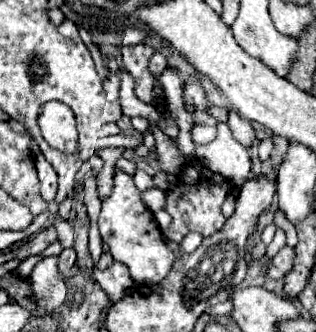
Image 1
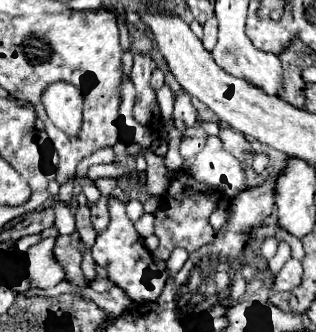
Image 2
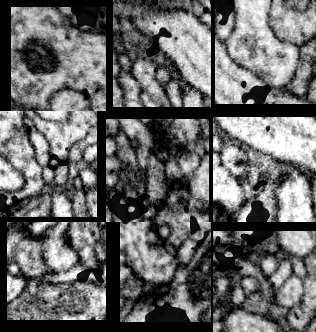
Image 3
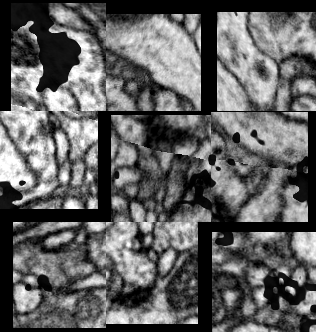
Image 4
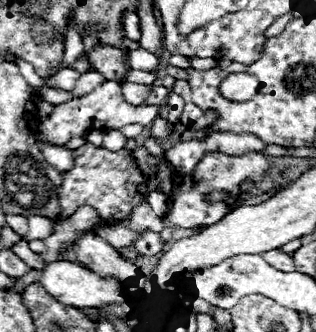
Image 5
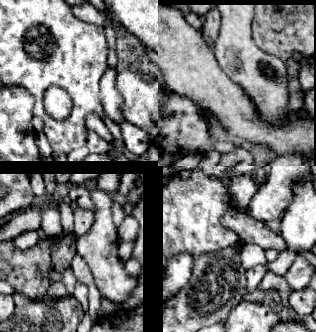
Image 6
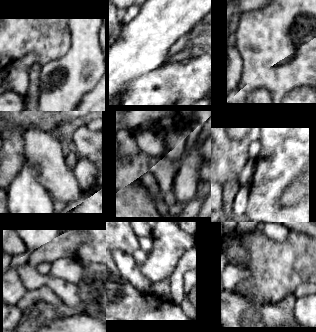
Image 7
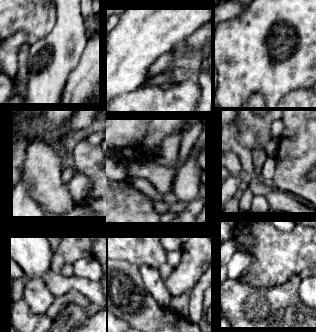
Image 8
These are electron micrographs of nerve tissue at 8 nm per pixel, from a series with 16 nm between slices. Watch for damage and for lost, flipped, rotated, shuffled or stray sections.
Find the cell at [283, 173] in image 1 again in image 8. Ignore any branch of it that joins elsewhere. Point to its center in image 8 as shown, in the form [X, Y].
[26, 244]

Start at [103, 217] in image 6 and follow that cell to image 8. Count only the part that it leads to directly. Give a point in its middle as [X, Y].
[200, 248]

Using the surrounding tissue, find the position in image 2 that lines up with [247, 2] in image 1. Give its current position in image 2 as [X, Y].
[225, 27]

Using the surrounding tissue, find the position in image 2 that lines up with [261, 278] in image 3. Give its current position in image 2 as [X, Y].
[260, 263]

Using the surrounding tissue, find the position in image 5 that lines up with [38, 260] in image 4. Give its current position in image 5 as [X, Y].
[112, 0]

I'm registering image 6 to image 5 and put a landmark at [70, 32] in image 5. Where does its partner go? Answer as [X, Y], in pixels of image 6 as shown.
[48, 296]

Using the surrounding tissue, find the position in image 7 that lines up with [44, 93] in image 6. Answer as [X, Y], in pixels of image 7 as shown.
[272, 94]

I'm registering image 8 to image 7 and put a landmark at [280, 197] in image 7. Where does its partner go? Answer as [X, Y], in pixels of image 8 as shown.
[305, 173]

